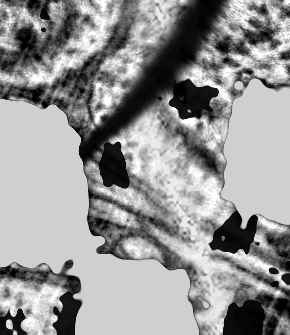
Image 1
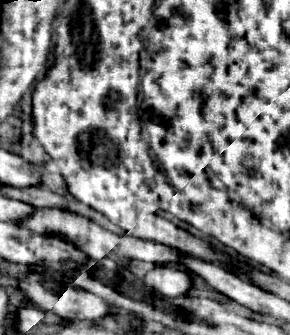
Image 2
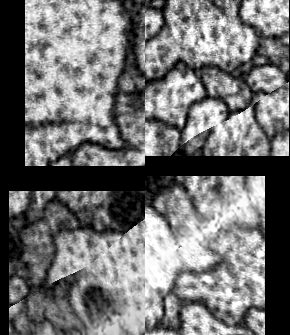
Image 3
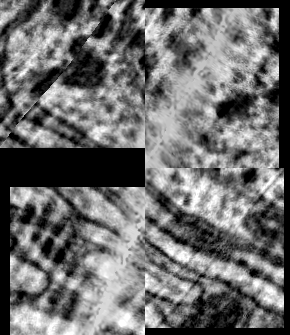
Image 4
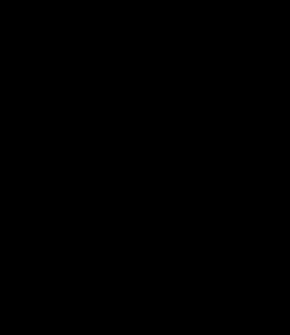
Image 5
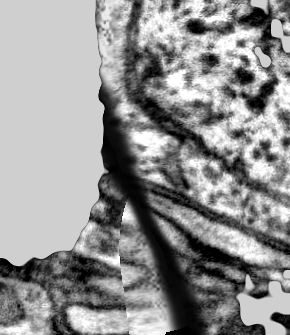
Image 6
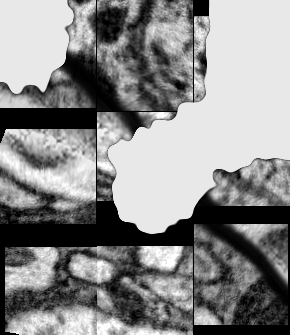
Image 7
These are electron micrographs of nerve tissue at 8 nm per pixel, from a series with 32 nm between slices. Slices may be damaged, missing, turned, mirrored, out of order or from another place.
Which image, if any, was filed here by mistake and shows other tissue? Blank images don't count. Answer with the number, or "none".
3

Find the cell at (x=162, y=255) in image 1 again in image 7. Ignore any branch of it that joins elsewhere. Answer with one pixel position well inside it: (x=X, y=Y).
(x=154, y=252)

